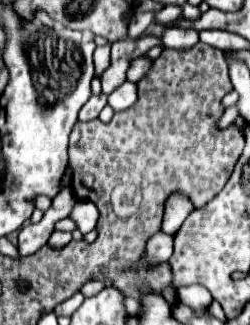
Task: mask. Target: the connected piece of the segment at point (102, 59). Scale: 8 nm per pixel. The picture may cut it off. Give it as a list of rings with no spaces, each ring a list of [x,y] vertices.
[[[111,45],[96,47],[93,53],[95,77],[99,77],[110,65]]]

